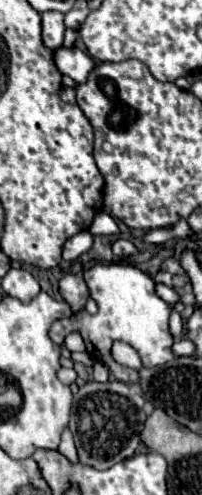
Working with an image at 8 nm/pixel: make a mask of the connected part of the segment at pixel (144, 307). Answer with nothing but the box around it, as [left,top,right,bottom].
[50,263,174,383]

